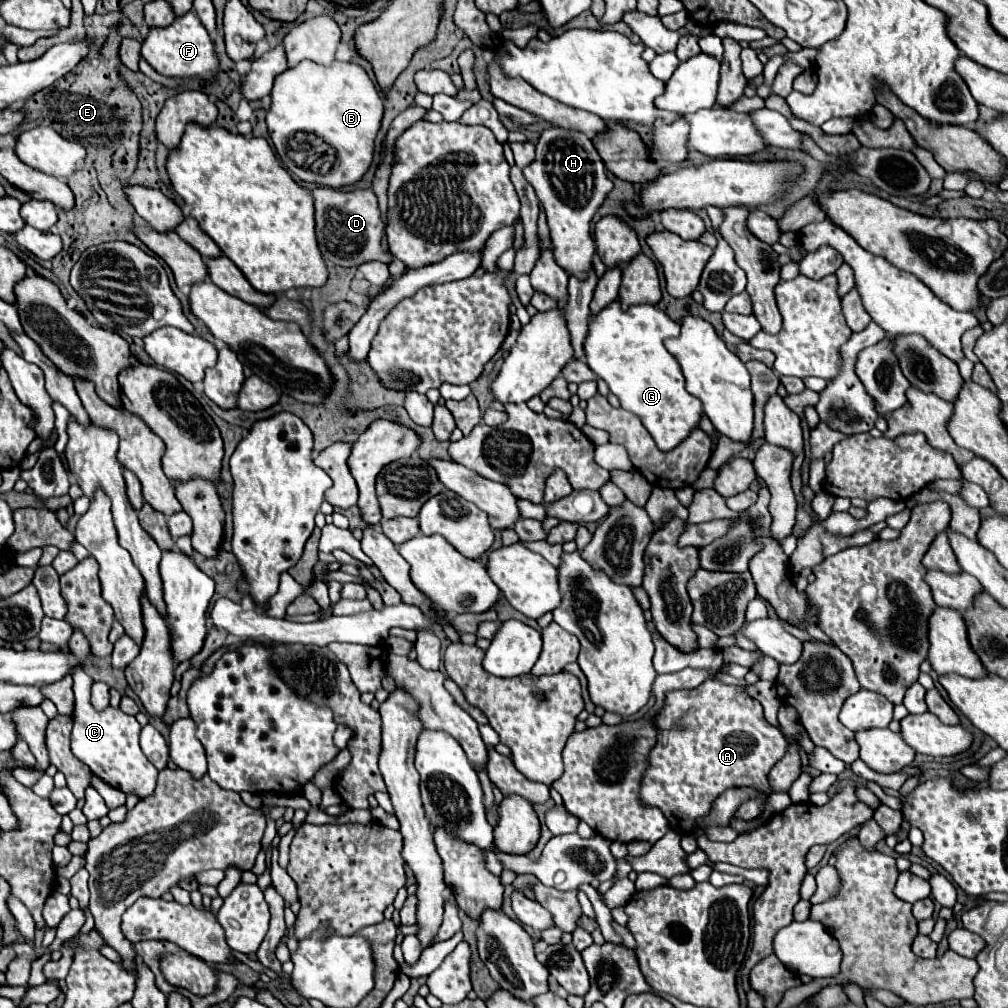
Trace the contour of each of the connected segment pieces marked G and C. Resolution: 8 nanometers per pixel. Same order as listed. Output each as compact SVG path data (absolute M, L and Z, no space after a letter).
M614 300L598 314L590 314L588 336L584 340L584 360L590 370L608 384L624 410L644 422L660 450L672 450L680 444L698 426L702 416L702 404L686 390L680 364L664 348L664 340L678 334L680 324L670 320L660 308L640 304L622 310L620 300Z
M72 670L74 678L74 730L72 730L72 752L78 760L82 760L98 778L108 782L110 786L122 790L122 792L136 792L140 798L146 798L156 788L156 776L158 770L154 764L148 762L144 752L140 750L138 736L140 736L140 724L134 716L124 714L116 708L106 708L102 712L96 712L88 698L78 698L78 692L90 692L92 678L82 670Z

